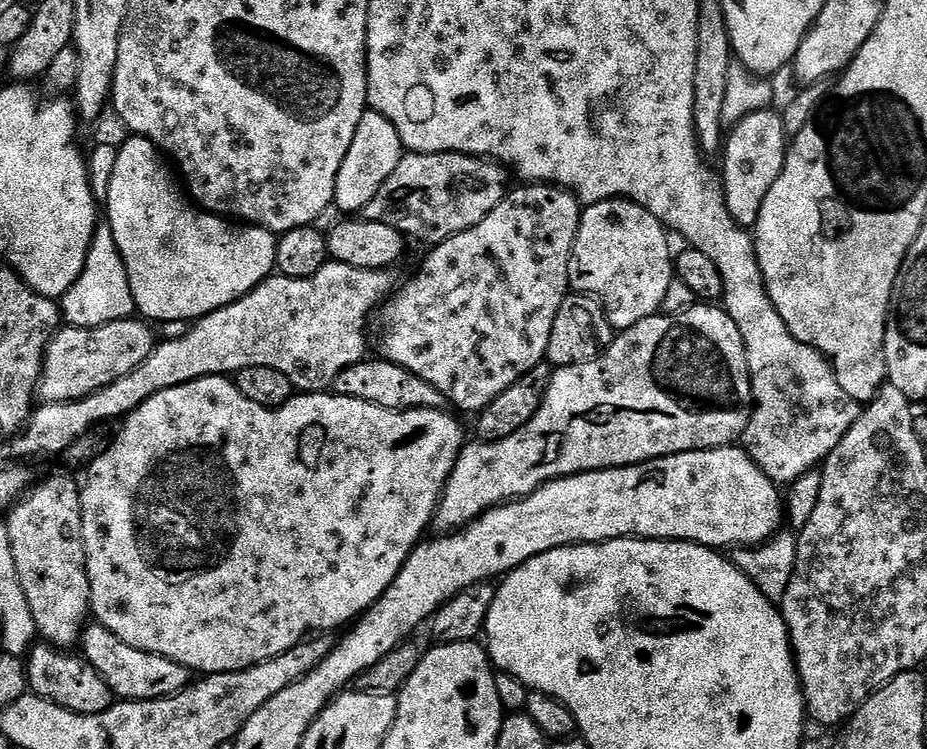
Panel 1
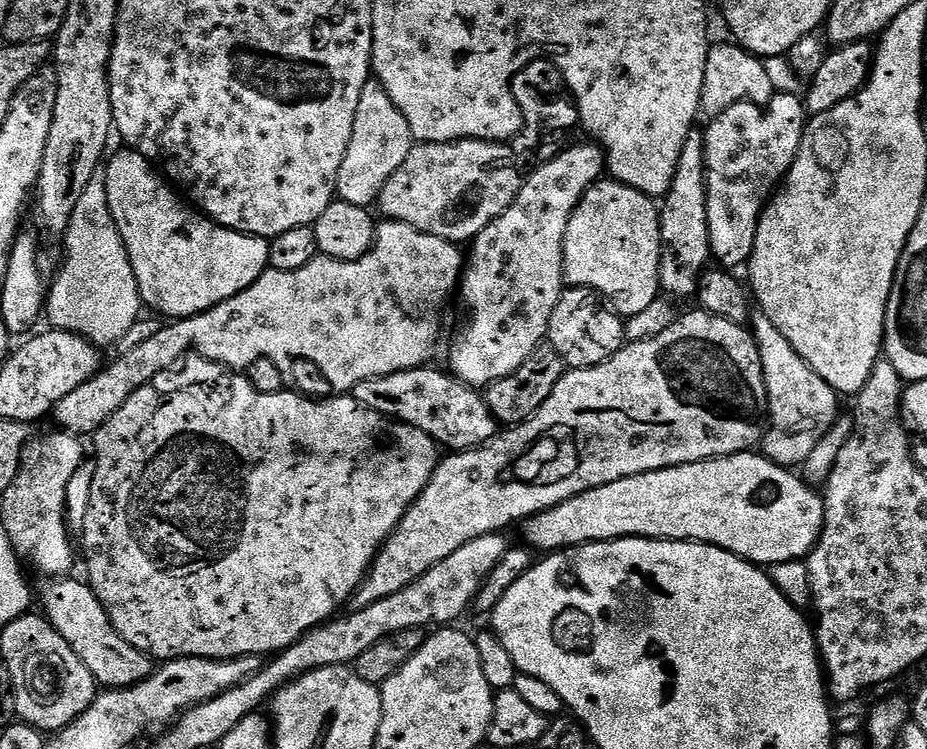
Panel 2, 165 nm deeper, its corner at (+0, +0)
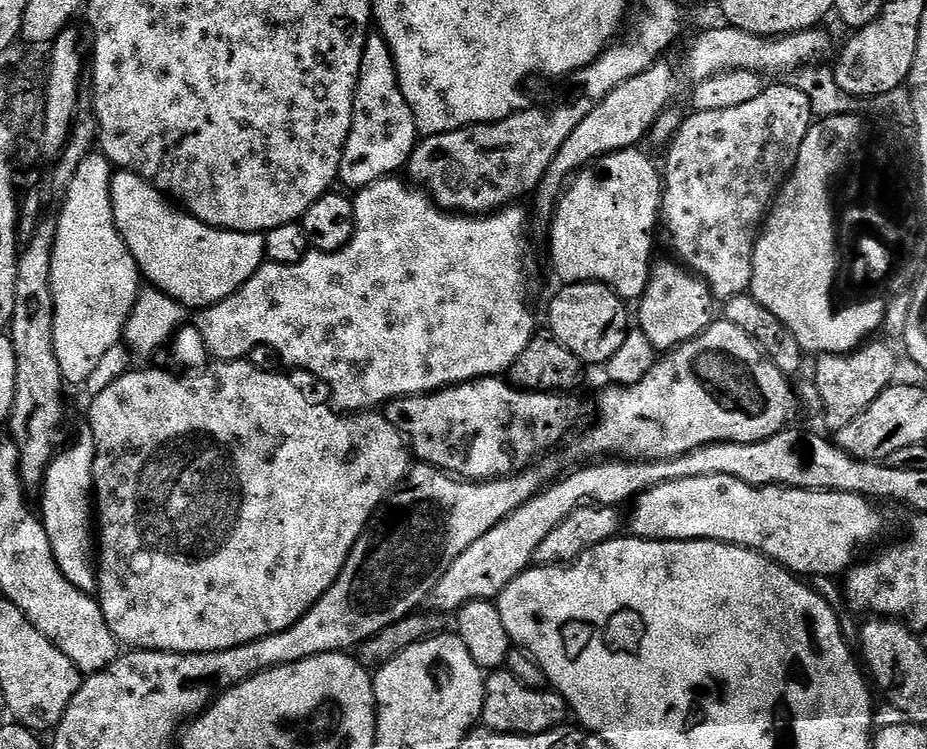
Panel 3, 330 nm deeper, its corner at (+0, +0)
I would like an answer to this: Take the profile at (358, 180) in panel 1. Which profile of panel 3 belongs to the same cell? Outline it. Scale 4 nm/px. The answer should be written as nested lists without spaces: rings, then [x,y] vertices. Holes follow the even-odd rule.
[[[369,35],[362,50],[362,66],[354,94],[352,129],[342,154],[339,183],[359,190],[379,180],[387,180],[407,165],[418,143],[416,119],[400,89],[396,63],[383,36]]]

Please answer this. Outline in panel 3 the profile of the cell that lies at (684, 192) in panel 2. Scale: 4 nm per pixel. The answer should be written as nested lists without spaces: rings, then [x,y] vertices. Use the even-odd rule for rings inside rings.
[[[657,259],[653,263],[648,285],[638,301],[640,309],[634,312],[635,323],[636,320],[640,323],[637,324],[638,330],[646,334],[646,339],[650,341],[650,346],[654,346],[657,354],[672,352],[678,346],[690,342],[690,338],[698,338],[702,330],[712,325],[712,307],[718,304],[703,276],[669,260]]]

